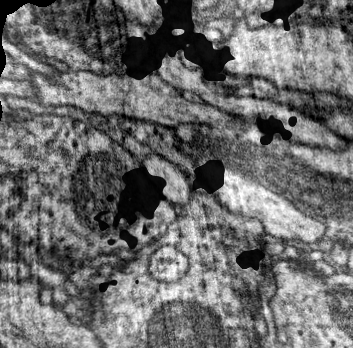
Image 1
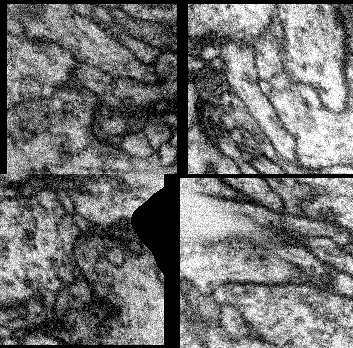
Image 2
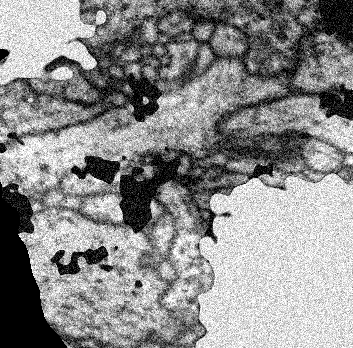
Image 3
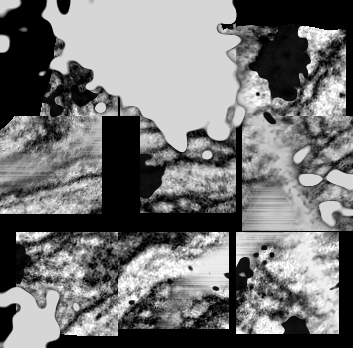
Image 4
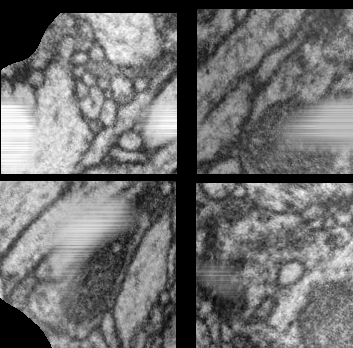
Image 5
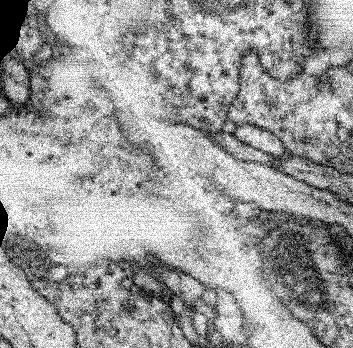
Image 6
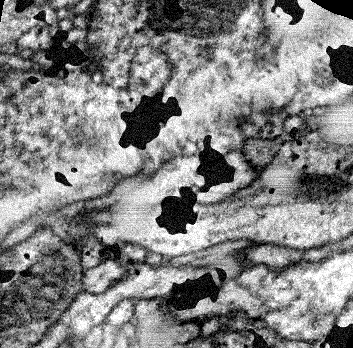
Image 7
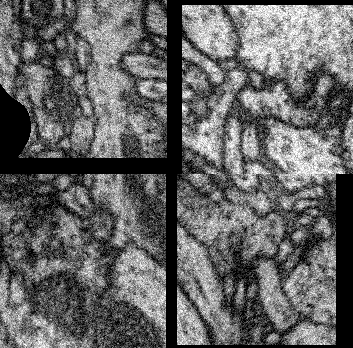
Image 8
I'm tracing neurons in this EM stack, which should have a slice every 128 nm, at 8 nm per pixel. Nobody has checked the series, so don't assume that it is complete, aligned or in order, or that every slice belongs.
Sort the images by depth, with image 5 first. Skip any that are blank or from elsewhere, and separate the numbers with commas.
5, 1, 7, 6, 4, 2, 3, 8

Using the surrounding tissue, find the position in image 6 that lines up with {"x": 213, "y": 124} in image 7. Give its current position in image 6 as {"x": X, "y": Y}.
{"x": 154, "y": 78}

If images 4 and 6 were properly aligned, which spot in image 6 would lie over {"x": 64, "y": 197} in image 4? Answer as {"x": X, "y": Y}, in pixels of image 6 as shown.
{"x": 311, "y": 194}

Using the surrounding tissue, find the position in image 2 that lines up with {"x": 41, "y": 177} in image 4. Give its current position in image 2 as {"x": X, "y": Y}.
{"x": 308, "y": 219}

